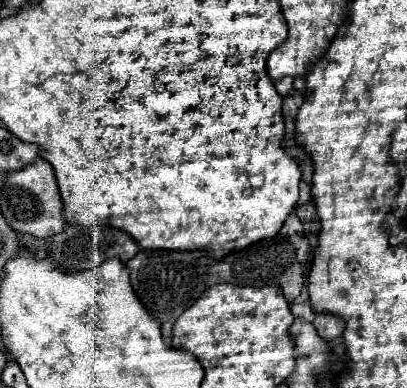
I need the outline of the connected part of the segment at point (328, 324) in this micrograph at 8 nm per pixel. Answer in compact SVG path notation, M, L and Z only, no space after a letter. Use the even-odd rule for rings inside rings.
M317 313L313 325L315 325L317 333L319 333L323 339L327 339L327 341L339 337L339 335L343 333L343 329L345 329L345 321L341 321L341 319L335 317L335 315L329 315L329 313L321 313L321 315Z

